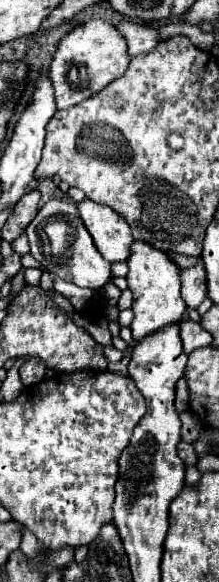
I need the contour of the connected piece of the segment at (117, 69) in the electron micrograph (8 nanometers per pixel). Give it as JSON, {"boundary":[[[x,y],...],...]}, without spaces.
{"boundary":[[[90,20],[82,26],[76,26],[70,34],[66,34],[54,54],[50,66],[50,78],[56,90],[56,106],[70,108],[90,98],[92,94],[106,88],[112,80],[120,78],[130,64],[128,46],[124,36],[104,20]]]}

